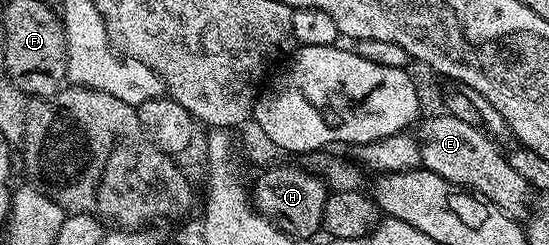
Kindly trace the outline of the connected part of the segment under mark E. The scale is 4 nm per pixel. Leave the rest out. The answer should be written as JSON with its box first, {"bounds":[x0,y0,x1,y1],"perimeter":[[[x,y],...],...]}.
{"bounds":[418,112,530,219],"perimeter":[[[446,112],[439,113],[433,118],[425,117],[419,123],[418,141],[423,169],[442,176],[457,188],[467,188],[471,193],[479,194],[514,219],[523,219],[530,210],[530,187],[518,172],[514,172],[514,168],[510,168],[505,151],[500,151],[496,147],[499,145],[480,126],[466,124],[466,120],[458,120]]]}

